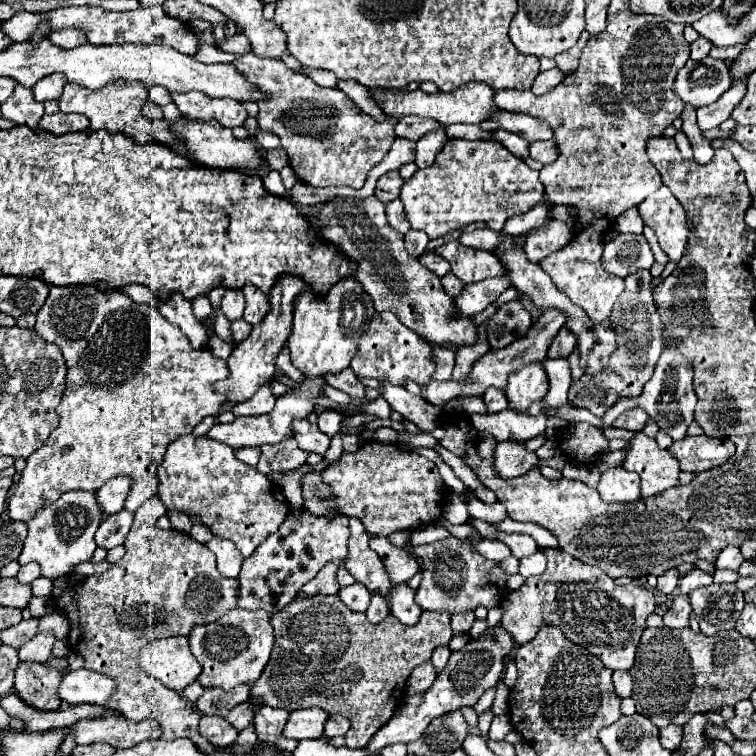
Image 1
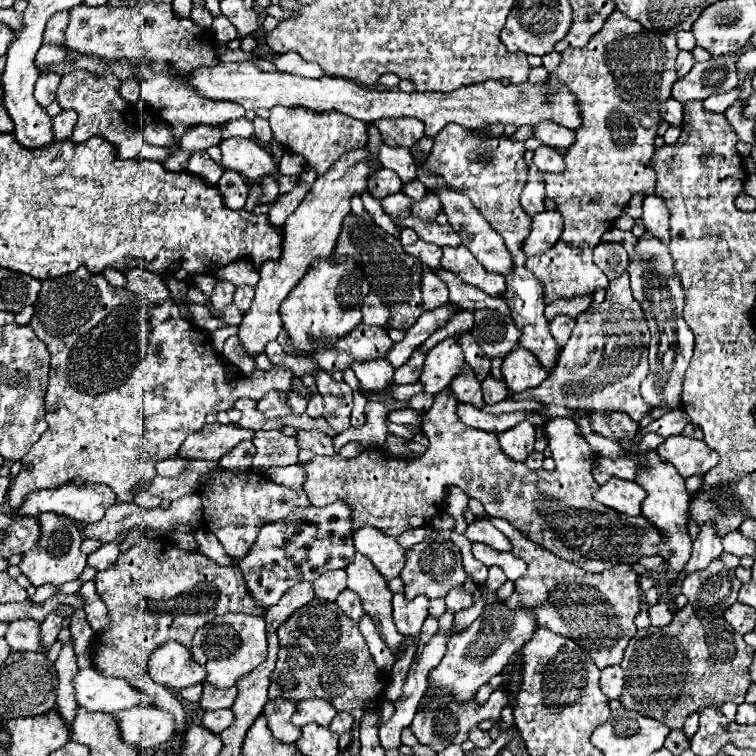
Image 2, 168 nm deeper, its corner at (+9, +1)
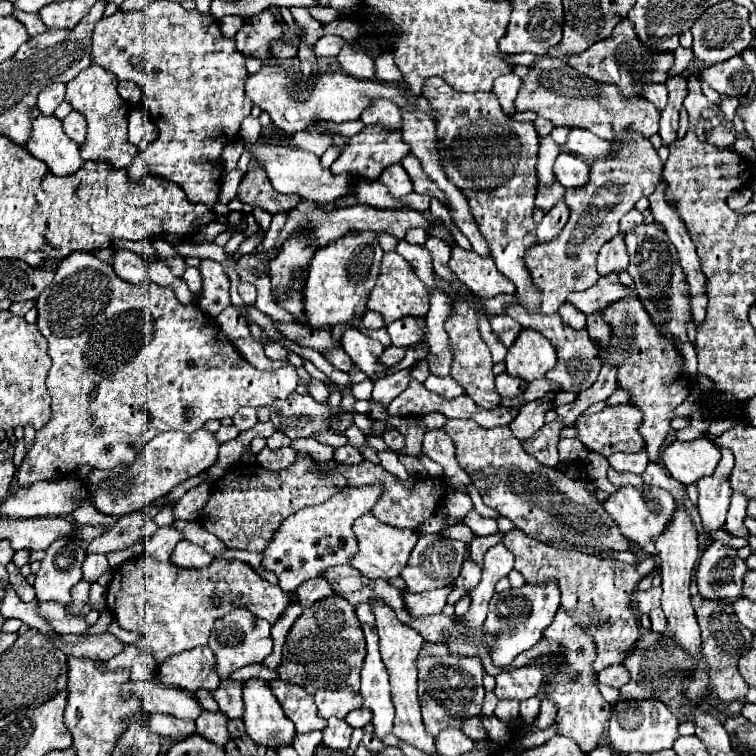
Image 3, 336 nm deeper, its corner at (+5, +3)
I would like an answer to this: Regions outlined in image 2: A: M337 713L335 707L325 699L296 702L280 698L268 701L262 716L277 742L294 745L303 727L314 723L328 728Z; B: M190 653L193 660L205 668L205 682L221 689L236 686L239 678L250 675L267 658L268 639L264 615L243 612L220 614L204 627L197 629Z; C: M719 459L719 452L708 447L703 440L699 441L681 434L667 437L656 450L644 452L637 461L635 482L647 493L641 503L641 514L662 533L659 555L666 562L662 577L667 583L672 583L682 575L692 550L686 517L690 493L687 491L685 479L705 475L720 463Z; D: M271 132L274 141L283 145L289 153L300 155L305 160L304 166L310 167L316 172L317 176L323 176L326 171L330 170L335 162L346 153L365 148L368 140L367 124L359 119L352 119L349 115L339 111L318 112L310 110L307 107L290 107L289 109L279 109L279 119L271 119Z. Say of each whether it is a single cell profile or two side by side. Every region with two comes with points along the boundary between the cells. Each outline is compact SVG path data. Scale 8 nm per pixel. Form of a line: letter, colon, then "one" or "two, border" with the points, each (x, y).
A: two, border (296, 702), (290, 720), (301, 728)
B: one
C: two, border (656, 450), (658, 456), (664, 461), (669, 462), (684, 479)
D: one

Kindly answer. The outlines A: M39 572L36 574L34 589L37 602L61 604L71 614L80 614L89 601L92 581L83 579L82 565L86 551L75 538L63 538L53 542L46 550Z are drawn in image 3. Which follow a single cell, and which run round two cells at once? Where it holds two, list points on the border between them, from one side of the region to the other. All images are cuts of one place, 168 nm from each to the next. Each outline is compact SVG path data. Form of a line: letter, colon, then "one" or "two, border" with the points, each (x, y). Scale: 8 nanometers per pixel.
A: two, border (82, 578), (70, 589), (71, 602), (69, 608)

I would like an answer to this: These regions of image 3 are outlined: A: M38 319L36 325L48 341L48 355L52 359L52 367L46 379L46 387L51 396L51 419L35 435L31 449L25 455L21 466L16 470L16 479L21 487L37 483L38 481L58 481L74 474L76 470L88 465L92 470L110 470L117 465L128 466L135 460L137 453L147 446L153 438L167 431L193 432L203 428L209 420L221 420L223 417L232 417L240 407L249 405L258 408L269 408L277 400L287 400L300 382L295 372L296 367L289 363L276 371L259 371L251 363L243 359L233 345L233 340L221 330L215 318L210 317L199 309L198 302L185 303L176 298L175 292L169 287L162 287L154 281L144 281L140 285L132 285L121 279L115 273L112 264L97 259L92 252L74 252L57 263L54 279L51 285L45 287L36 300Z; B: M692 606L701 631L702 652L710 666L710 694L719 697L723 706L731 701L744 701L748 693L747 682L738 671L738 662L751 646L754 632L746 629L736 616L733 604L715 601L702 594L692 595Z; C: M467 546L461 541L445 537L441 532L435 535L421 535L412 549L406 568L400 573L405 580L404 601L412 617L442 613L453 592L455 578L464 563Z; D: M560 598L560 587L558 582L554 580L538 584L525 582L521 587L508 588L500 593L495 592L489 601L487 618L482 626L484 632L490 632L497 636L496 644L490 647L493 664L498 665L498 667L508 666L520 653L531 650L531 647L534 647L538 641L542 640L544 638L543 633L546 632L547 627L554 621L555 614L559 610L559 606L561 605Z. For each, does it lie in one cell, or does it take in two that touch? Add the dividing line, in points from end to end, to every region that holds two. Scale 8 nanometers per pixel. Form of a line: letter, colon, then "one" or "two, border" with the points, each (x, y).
A: one
B: one
C: two, border (452, 587), (446, 585), (420, 592), (405, 591)
D: one

